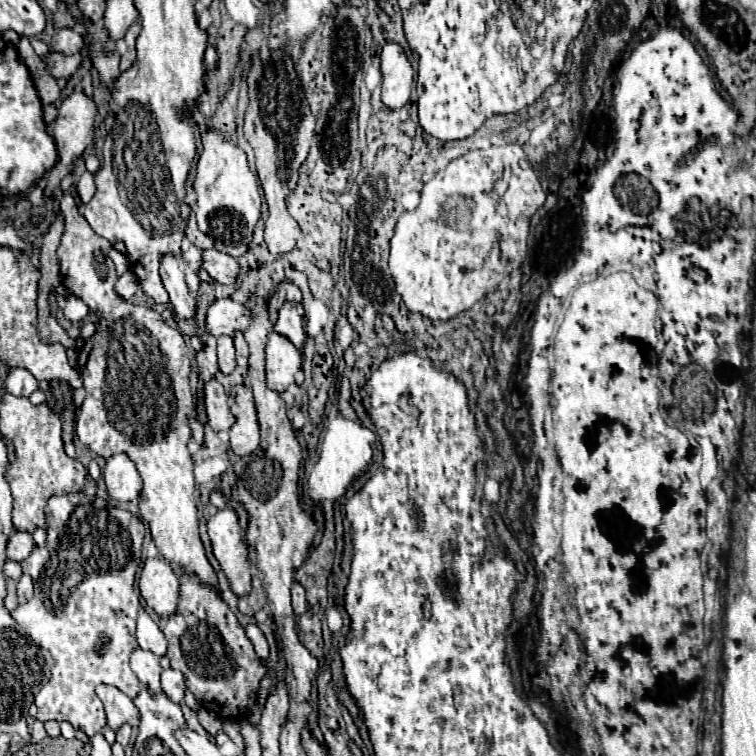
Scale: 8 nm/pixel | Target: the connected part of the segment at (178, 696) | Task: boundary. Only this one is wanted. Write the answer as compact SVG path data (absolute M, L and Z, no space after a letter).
M167 669L161 673L161 689L169 695L171 701L183 703L183 693L185 693L185 679L181 671Z

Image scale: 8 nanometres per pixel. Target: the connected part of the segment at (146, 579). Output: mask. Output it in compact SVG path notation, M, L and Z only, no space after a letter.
M163 557L147 559L139 577L139 589L145 603L157 615L171 615L177 611L179 577L165 563Z

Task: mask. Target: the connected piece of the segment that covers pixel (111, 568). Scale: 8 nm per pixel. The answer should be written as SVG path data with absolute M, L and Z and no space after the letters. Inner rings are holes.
M83 491L71 493L71 495L63 495L63 497L53 495L53 497L49 499L49 503L47 503L47 525L49 525L49 527L47 527L47 543L45 543L45 547L33 547L31 555L29 555L25 561L21 561L23 573L29 575L29 577L33 579L33 585L35 585L33 599L27 601L27 605L19 605L19 607L11 613L11 617L27 631L27 635L29 635L35 643L39 643L39 647L49 649L49 653L51 653L51 657L53 657L53 661L55 661L55 667L53 667L53 675L51 675L51 679L49 679L49 685L45 685L45 687L39 691L39 697L35 697L35 705L37 705L37 709L39 709L37 719L39 719L39 721L49 721L49 719L53 719L53 721L59 721L59 723L61 723L61 721L69 721L69 723L73 725L73 729L81 729L87 737L91 737L91 735L99 733L99 731L107 725L107 719L103 719L103 703L101 703L101 699L99 699L97 693L95 693L97 685L101 685L101 683L105 683L105 685L115 685L115 687L119 687L123 693L127 693L127 695L131 695L131 697L135 697L135 695L139 693L139 679L137 679L137 675L135 675L135 673L131 671L131 667L129 667L129 653L137 647L137 639L135 639L135 619L137 619L137 611L139 611L141 603L139 603L139 597L137 597L137 593L135 593L135 575L137 575L137 567L141 565L141 543L143 543L143 535L145 535L145 525L141 523L139 517L131 515L129 511L119 511L119 517L113 517L113 515L107 511L107 503L105 503L105 501L91 499L91 497L87 497ZM101 635L107 637L107 643L97 651L95 647L101 643Z

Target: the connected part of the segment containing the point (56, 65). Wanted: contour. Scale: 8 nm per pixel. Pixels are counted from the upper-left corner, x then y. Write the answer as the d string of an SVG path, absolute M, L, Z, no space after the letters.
M51 53L47 63L47 71L55 77L55 79L69 79L79 67L81 67L81 53L75 55L59 55L59 53Z

